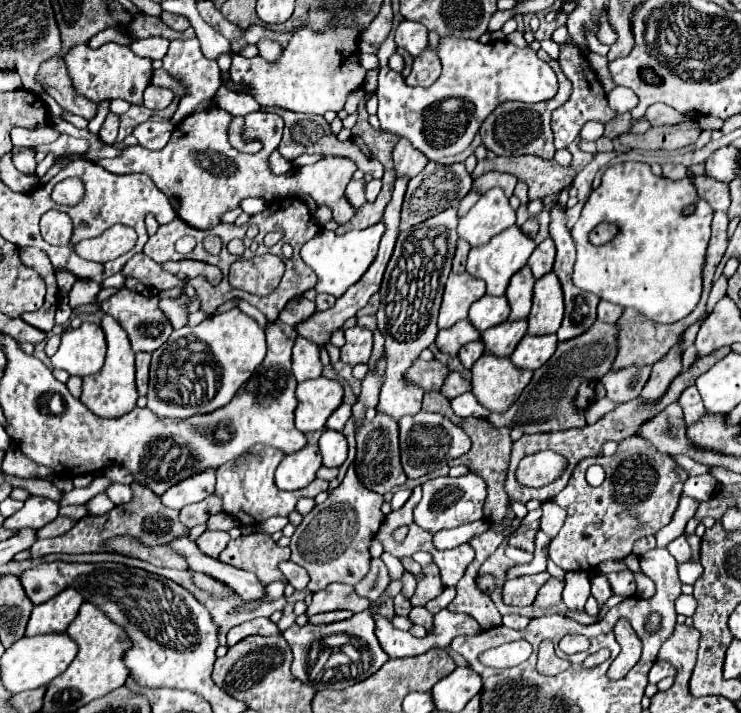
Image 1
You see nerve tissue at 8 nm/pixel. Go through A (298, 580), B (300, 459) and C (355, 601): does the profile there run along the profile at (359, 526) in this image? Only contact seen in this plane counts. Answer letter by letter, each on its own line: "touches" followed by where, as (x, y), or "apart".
A: touches (304, 569)
B: apart
C: touches (333, 583)

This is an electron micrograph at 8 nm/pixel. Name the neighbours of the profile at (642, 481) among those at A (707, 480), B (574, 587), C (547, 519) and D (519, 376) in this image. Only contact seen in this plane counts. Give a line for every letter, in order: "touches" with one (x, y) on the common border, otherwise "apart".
A: touches (682, 485)
B: touches (578, 571)
C: touches (565, 517)
D: apart

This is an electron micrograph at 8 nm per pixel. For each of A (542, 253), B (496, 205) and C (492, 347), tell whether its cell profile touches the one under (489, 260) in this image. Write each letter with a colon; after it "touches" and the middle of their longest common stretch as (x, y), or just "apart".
A: touches (530, 255)
B: touches (494, 236)
C: apart

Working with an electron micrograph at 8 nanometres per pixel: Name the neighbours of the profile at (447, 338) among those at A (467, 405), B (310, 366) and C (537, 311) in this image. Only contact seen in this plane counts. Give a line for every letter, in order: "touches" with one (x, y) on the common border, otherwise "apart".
A: apart
B: apart
C: apart

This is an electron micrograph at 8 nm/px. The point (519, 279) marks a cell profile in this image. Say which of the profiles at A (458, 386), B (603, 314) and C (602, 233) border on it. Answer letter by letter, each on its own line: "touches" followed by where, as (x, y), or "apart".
A: apart
B: apart
C: apart

